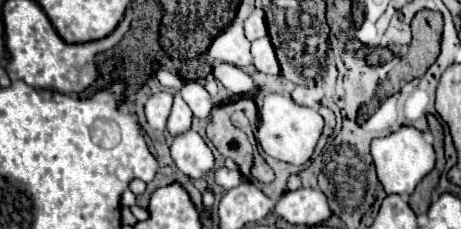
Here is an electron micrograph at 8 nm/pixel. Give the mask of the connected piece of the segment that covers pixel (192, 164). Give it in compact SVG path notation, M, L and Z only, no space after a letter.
M187 131L173 139L171 157L191 179L203 179L213 169L213 153L203 137L195 131Z

